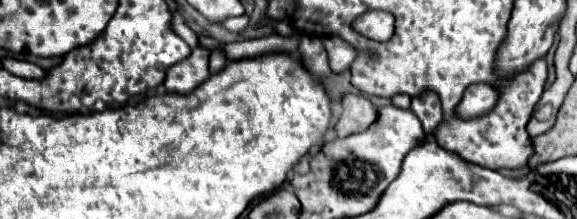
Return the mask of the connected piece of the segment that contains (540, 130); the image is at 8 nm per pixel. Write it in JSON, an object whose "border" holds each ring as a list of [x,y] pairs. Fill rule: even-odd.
{"border":[[[552,114],[548,120],[538,120],[536,116],[531,118],[530,122],[528,122],[526,130],[529,136],[538,136],[544,134],[546,130],[550,130],[552,126],[555,124],[555,116]]]}

